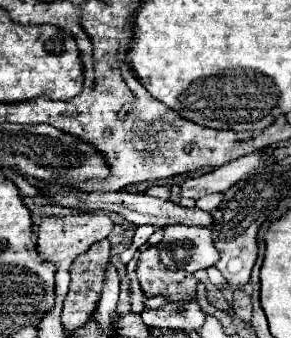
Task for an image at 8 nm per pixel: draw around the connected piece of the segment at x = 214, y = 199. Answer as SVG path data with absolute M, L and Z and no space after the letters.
M213 193L206 195L196 202L196 206L208 212L216 209L223 200L223 193Z

